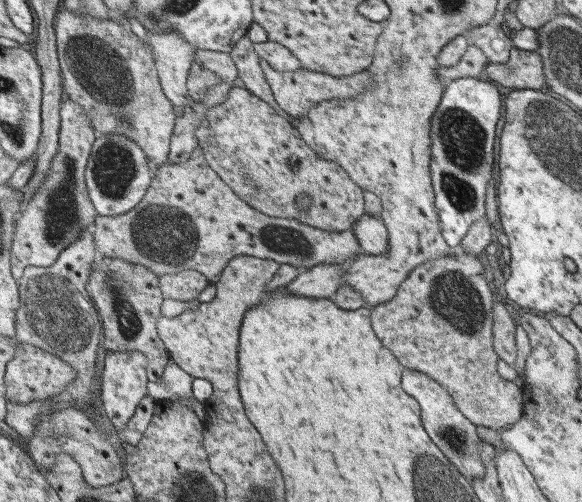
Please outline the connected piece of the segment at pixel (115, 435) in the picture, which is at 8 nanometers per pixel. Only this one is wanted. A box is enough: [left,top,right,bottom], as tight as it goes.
[28,396,155,486]

